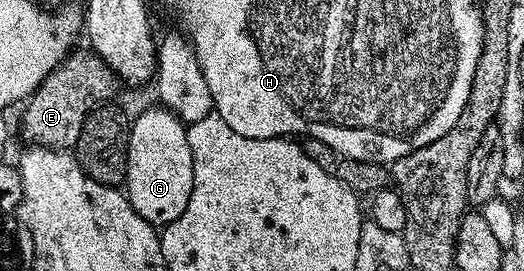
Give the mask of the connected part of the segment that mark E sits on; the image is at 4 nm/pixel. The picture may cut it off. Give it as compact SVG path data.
M72 49L64 58L63 63L53 72L49 72L49 76L45 76L43 83L36 88L30 98L26 99L25 105L22 107L22 109L24 108L23 134L28 138L31 146L44 146L46 150L70 151L81 136L81 128L87 119L88 109L94 107L97 100L106 99L103 97L106 96L107 90L120 89L119 79L111 71L109 64L105 64L105 60L101 60L90 49L79 49Z

